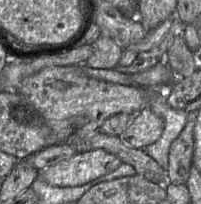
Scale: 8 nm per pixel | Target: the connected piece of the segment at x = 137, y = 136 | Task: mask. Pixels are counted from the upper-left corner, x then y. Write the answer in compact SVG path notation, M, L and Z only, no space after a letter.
M147 106L134 115L132 123L119 137L128 147L144 149L161 137L163 129L163 119Z

